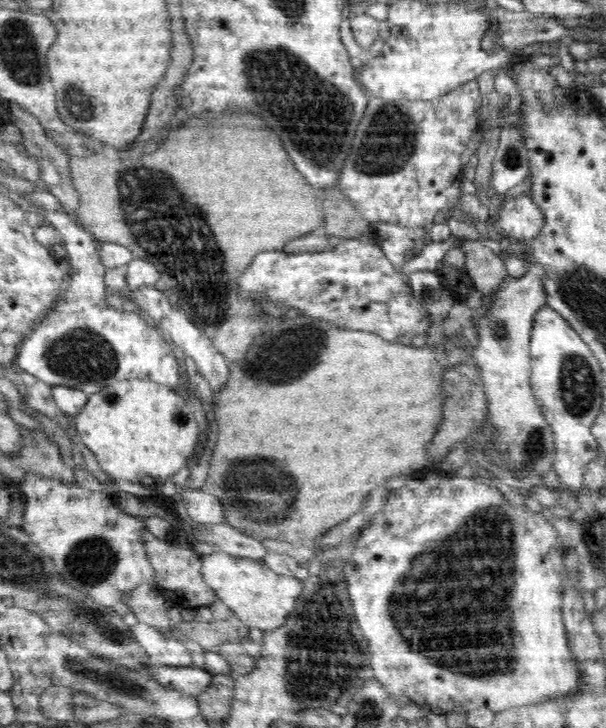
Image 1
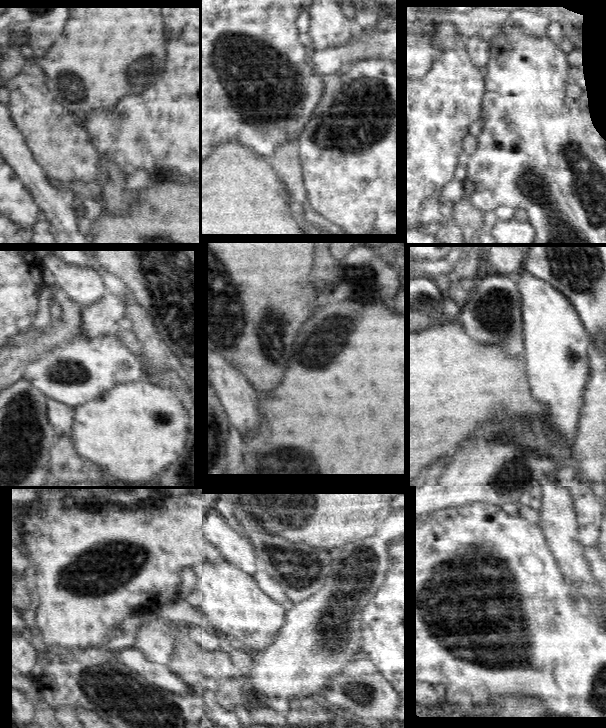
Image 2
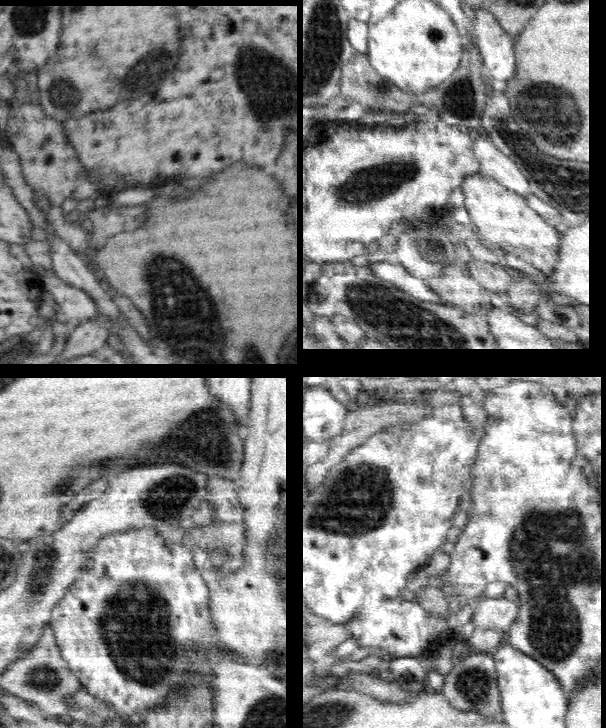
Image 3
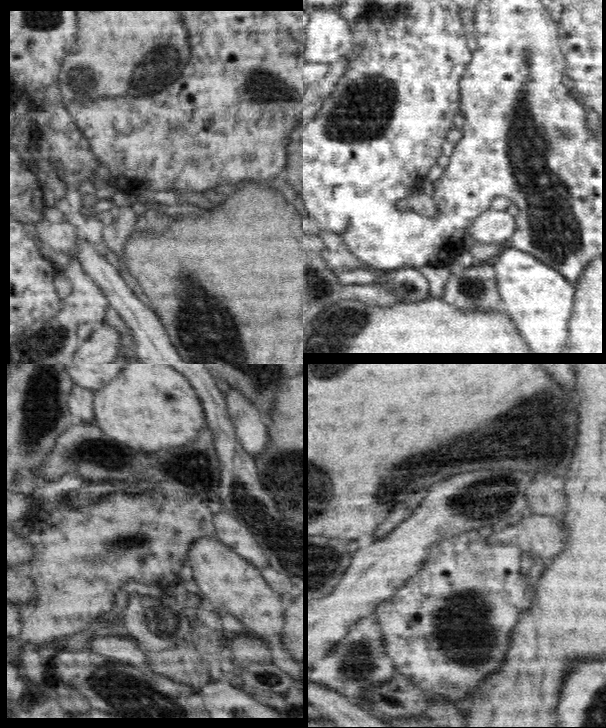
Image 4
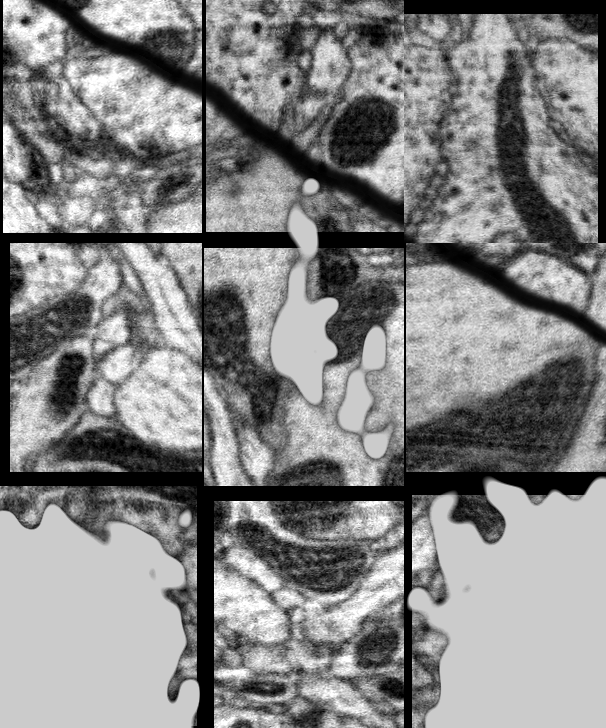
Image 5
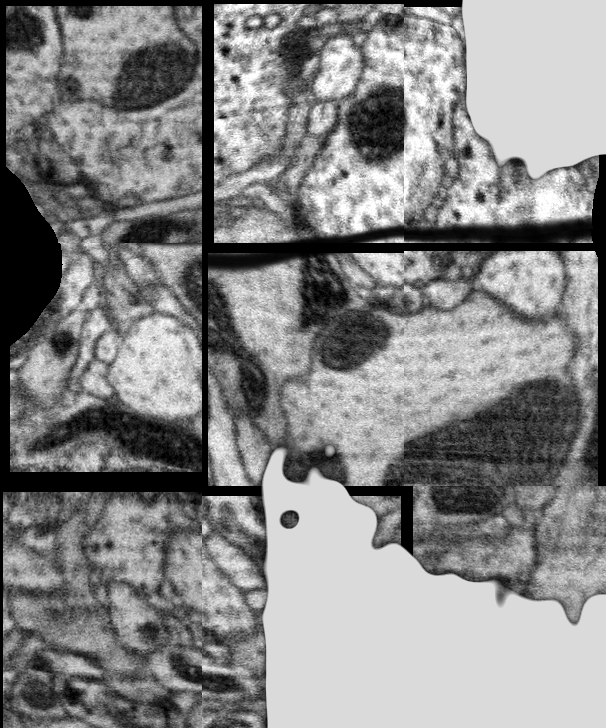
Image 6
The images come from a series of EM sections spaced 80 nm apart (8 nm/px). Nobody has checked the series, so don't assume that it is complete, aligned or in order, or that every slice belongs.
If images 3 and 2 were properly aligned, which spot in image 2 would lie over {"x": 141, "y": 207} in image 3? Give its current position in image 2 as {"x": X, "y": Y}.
{"x": 144, "y": 200}

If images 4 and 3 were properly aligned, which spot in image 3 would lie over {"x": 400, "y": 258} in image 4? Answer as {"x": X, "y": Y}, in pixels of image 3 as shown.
{"x": 396, "y": 649}

